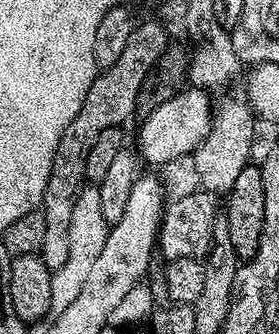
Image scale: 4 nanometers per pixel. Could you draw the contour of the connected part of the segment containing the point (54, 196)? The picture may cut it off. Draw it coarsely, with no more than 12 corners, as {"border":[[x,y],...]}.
{"border":[[161,24],[136,26],[125,53],[96,74],[55,150],[41,204],[41,254],[69,258],[69,227],[105,129],[136,114],[167,52]]}

